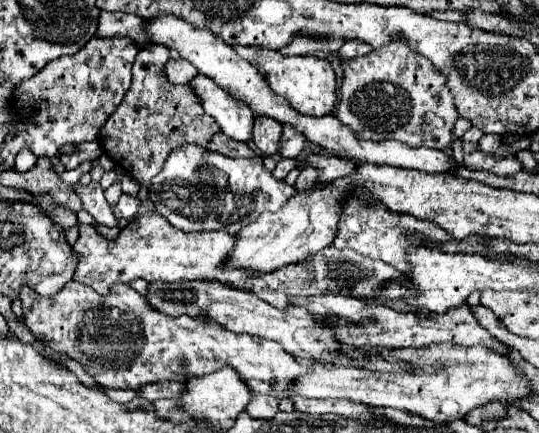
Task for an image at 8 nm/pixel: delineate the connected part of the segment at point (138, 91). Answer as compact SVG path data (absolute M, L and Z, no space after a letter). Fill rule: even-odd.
M151 45L139 51L133 65L133 83L127 91L123 103L107 119L101 129L99 143L103 153L121 167L127 175L135 177L141 183L139 199L147 199L149 181L161 171L169 153L183 145L195 143L205 147L209 139L219 131L217 121L211 115L205 115L199 97L191 91L189 85L173 85L165 75L165 63L169 61L169 48L163 45Z

